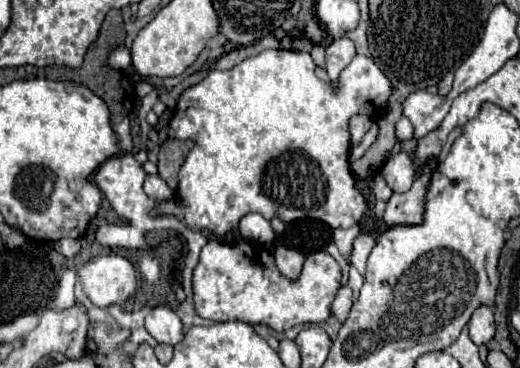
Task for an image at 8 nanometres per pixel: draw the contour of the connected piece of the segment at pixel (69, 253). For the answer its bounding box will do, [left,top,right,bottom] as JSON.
[53,239,81,259]

